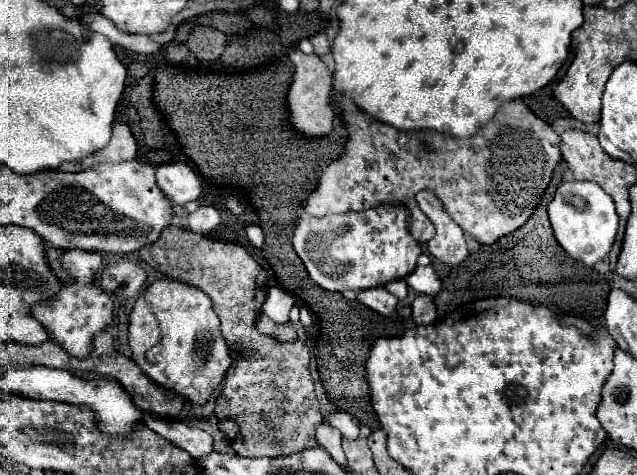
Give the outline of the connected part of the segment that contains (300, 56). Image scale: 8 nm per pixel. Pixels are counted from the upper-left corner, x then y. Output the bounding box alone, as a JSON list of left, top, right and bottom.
[287,48,335,136]

